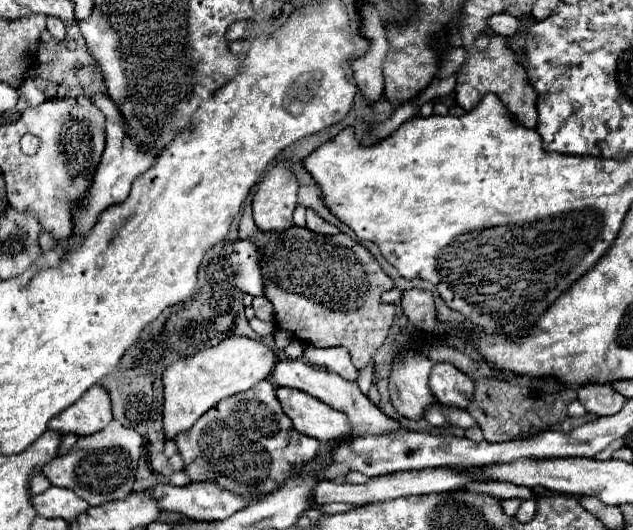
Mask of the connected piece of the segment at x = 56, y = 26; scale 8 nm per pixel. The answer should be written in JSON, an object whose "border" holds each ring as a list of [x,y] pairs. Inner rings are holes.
{"border":[[[47,18],[47,30],[51,32],[51,36],[53,36],[55,42],[63,42],[67,38],[65,24],[59,18]]]}

